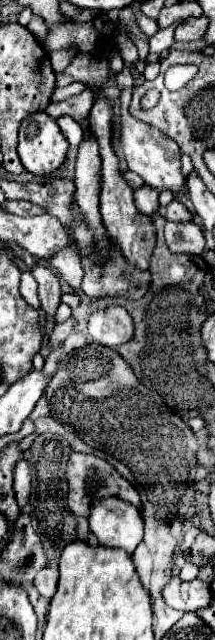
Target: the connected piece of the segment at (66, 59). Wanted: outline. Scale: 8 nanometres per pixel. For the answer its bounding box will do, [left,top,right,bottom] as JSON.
[50,50,74,72]

